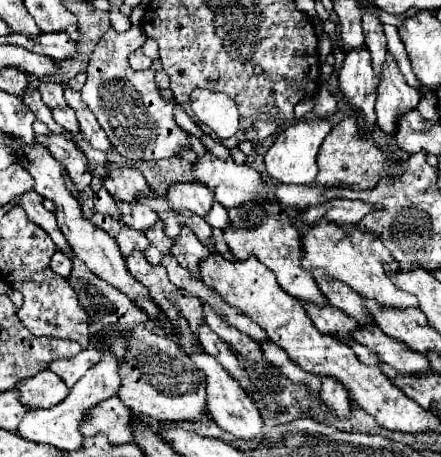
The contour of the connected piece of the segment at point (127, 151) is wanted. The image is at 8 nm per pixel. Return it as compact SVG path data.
M129 29L125 33L109 31L87 65L87 83L81 91L83 101L95 113L101 129L107 133L111 145L127 161L153 161L165 157L177 157L181 149L191 149L189 133L183 131L173 115L177 107L173 99L161 97L153 71L135 71L129 65L129 55L145 43L147 35L141 29Z

